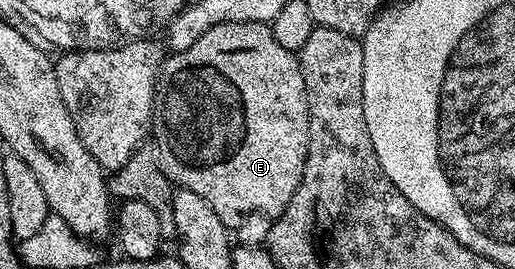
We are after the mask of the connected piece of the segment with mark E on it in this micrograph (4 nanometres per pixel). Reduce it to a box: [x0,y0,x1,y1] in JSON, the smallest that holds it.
[151,23,309,230]

